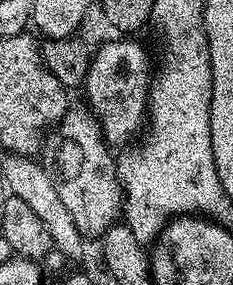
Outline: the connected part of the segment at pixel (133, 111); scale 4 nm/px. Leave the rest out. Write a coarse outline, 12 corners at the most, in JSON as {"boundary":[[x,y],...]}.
{"boundary":[[132,36],[93,53],[82,93],[104,138],[146,126],[152,58]]}

